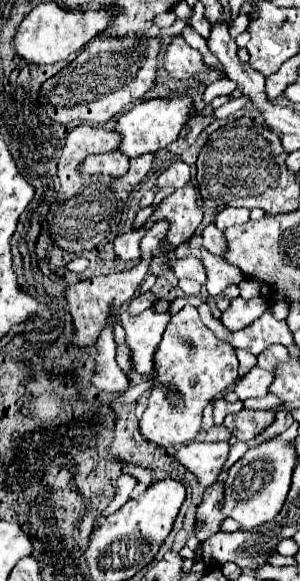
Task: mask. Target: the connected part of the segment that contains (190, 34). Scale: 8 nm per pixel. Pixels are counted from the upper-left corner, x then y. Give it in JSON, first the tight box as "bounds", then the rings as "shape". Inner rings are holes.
{"bounds":[181,24,219,66],"shape":[[[187,24],[185,28],[183,28],[183,32],[181,32],[181,36],[189,42],[189,46],[191,48],[197,48],[201,54],[203,54],[203,58],[207,58],[207,62],[211,62],[213,66],[219,66],[217,62],[215,62],[215,56],[207,50],[207,42],[205,42],[205,38],[191,26],[191,24]]]}

